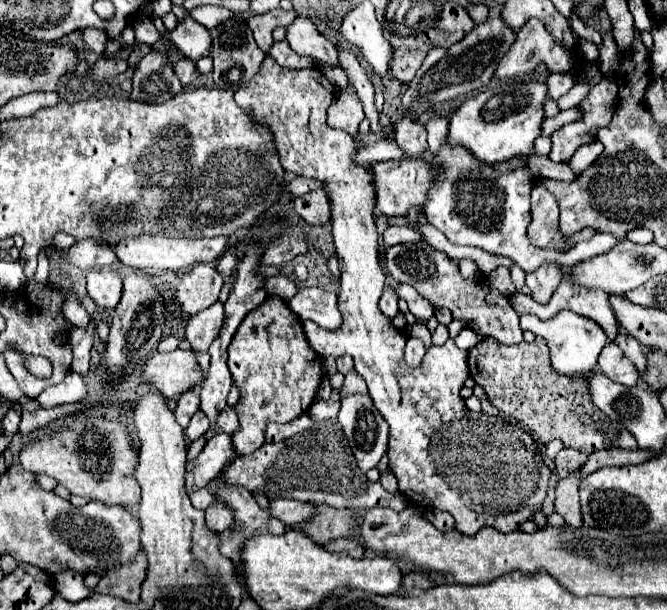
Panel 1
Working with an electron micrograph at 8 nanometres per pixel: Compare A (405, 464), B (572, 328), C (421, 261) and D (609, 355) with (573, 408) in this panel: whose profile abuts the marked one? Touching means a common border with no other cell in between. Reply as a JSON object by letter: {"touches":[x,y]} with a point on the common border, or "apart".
{"A":{"touches":[527,431]},"B":{"touches":[550,358]},"C":{"touches":[503,343]},"D":"apart"}

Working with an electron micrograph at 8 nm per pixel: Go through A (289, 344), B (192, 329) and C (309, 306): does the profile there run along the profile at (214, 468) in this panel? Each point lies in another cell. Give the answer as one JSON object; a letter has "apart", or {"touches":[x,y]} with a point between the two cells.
{"A":{"touches":[232,445]},"B":"apart","C":"apart"}

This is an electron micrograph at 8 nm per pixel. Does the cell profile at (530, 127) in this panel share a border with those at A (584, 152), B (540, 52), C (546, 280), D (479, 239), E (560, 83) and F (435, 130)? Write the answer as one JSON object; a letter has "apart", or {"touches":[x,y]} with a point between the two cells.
{"A":{"touches":[571,169]},"B":{"touches":[507,79]},"C":"apart","D":{"touches":[470,152]},"E":{"touches":[546,85]},"F":{"touches":[447,127]}}

